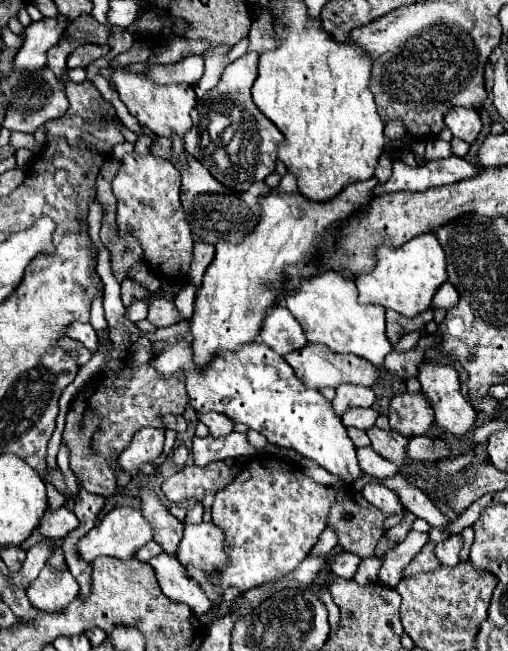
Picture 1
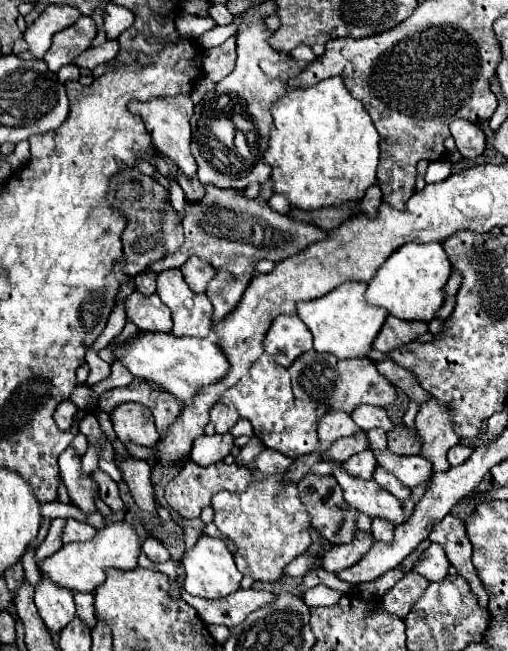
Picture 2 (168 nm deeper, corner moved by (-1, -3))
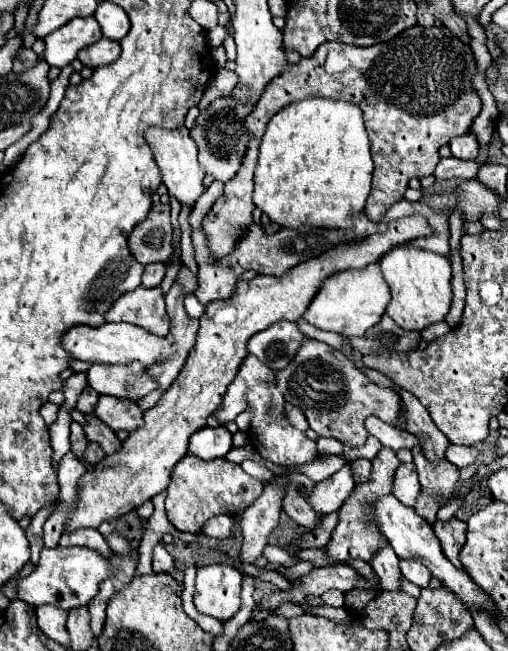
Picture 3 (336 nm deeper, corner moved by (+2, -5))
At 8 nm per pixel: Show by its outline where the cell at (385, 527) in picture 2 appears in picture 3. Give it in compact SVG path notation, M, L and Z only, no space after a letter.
M389 544L383 550L379 550L369 564L371 564L371 568L375 570L375 574L381 582L381 590L385 590L385 592L401 590L399 558L397 558L397 554L393 552L393 548Z

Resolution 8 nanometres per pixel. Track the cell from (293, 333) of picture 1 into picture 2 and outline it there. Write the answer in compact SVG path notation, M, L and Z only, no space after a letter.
M296 314L278 316L272 322L264 340L264 350L270 356L274 356L278 364L286 368L310 348L312 348L312 334Z

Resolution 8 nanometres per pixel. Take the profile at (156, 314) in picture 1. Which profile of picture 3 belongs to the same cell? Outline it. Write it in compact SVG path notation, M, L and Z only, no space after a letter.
M145 288L125 292L111 310L105 312L107 322L129 322L155 336L165 336L169 332L169 316L165 312L165 300L161 288Z

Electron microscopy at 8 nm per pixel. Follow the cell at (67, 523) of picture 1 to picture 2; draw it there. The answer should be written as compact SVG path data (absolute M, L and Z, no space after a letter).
M66 520L66 526L64 526L64 532L62 532L62 542L68 544L68 542L86 542L90 540L92 536L96 534L96 530L90 526L90 524L84 524L84 522L78 522L78 520Z

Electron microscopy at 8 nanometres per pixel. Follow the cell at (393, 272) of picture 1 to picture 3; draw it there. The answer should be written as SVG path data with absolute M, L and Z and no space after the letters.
M397 246L379 260L379 266L393 296L385 314L393 318L397 326L405 330L421 332L423 328L445 320L451 306L451 298L453 298L451 264L445 256L429 252L429 250L421 250L421 248Z

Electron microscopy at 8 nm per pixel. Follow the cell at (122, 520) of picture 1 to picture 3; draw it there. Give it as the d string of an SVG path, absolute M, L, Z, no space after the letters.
M77 546L43 548L35 570L25 578L17 578L17 598L31 604L33 608L43 604L53 604L63 610L87 606L97 594L99 584L105 578L109 578L111 574L109 566L111 558L103 558L99 552L89 548L77 548Z

